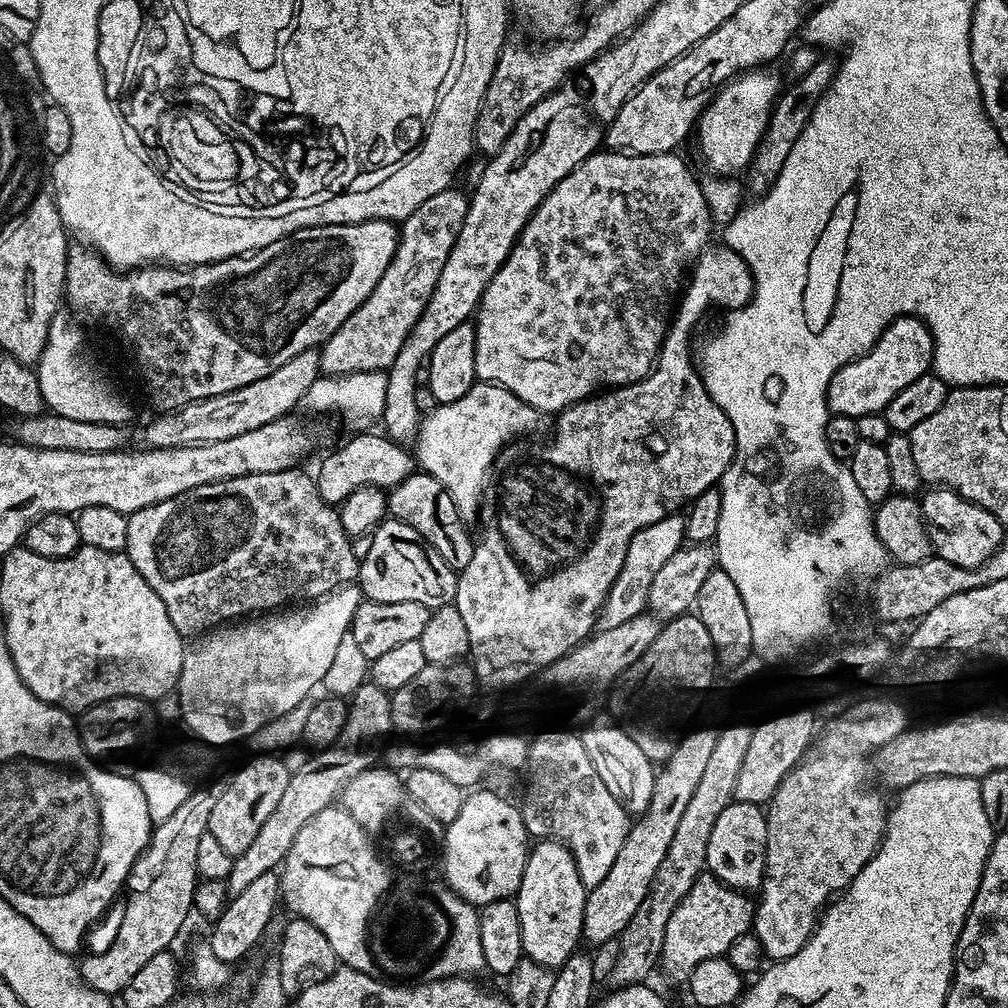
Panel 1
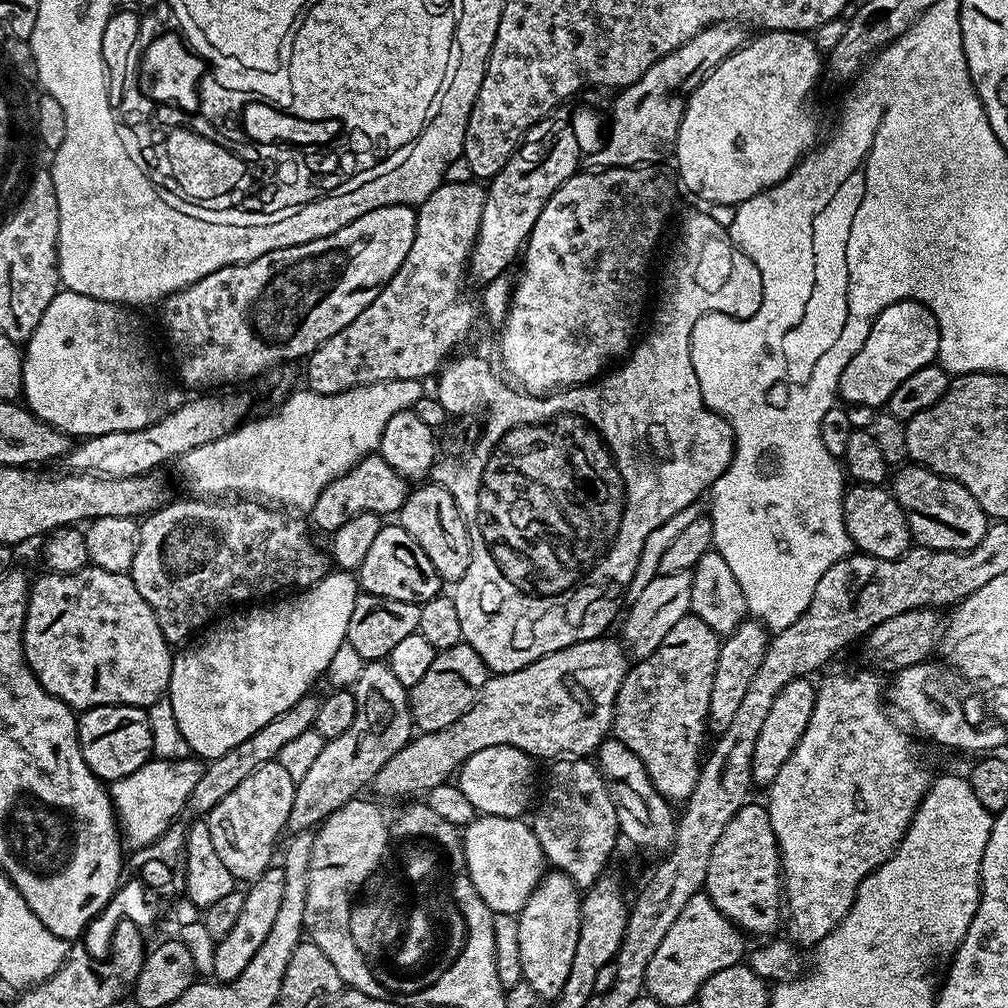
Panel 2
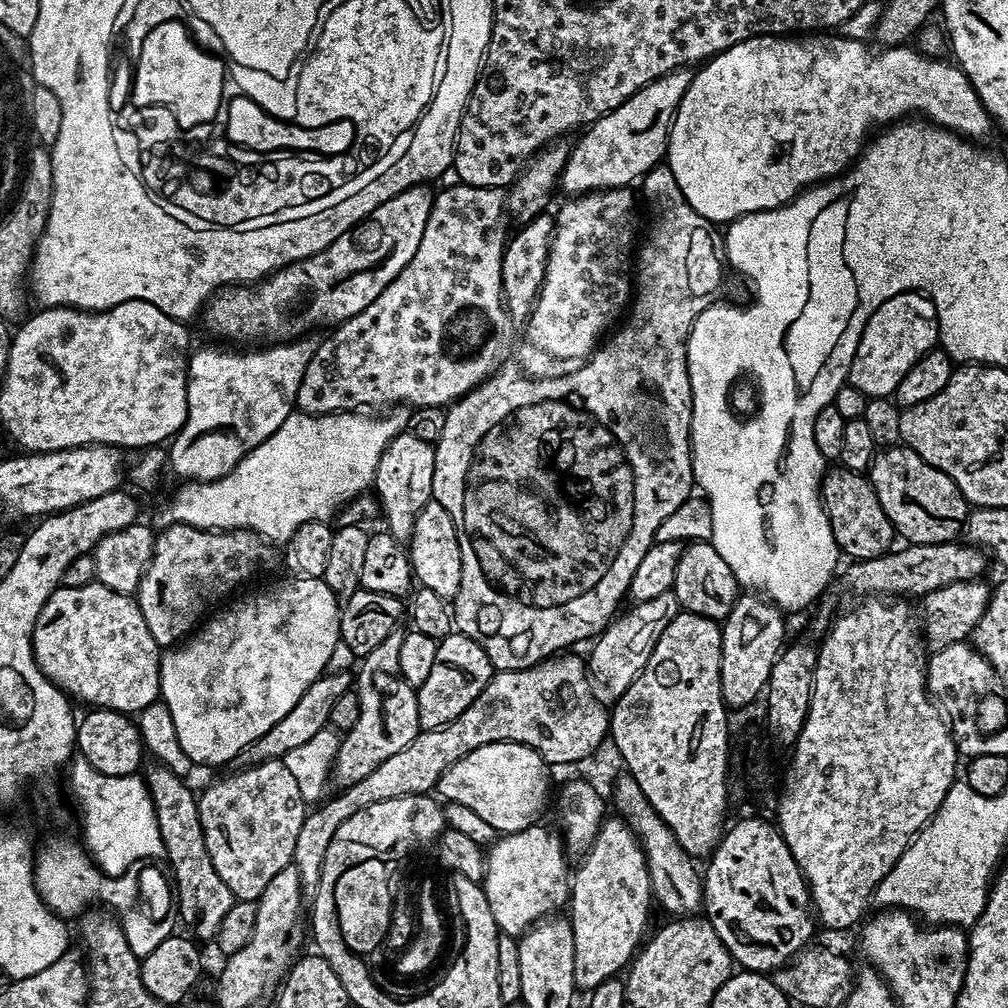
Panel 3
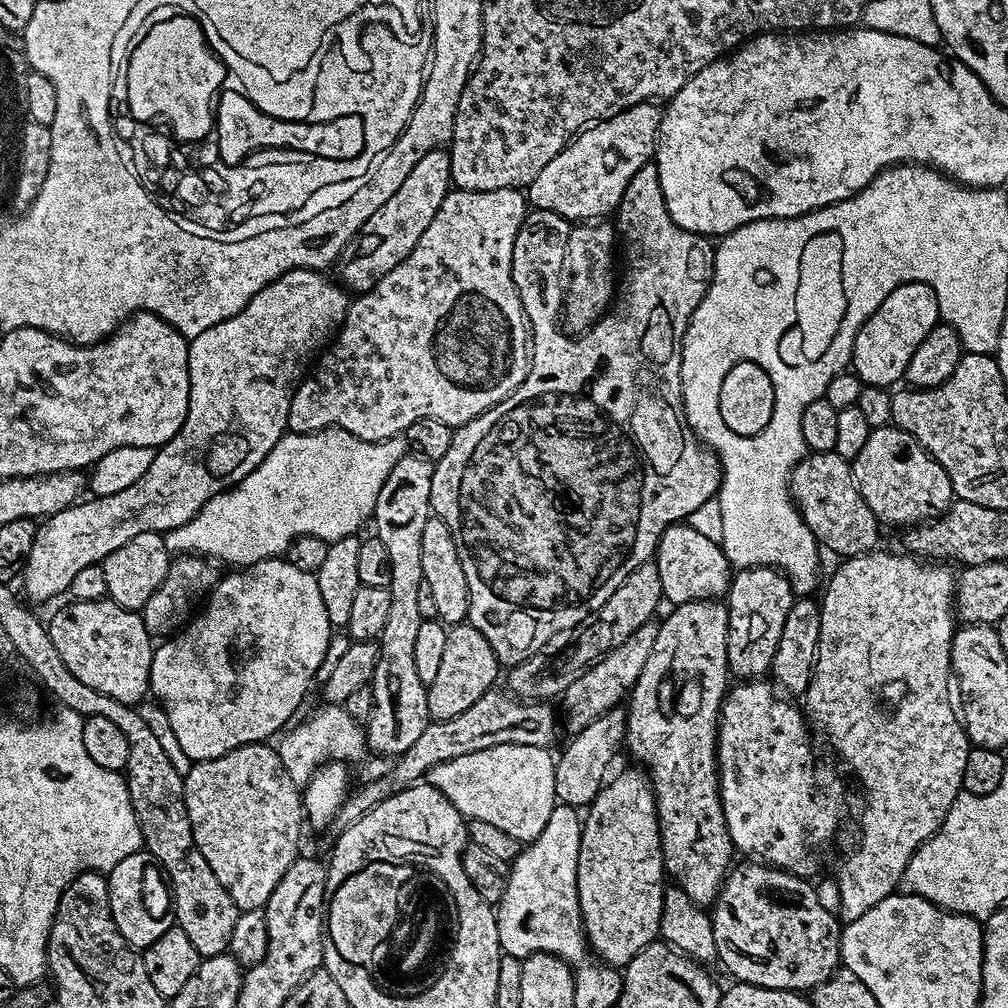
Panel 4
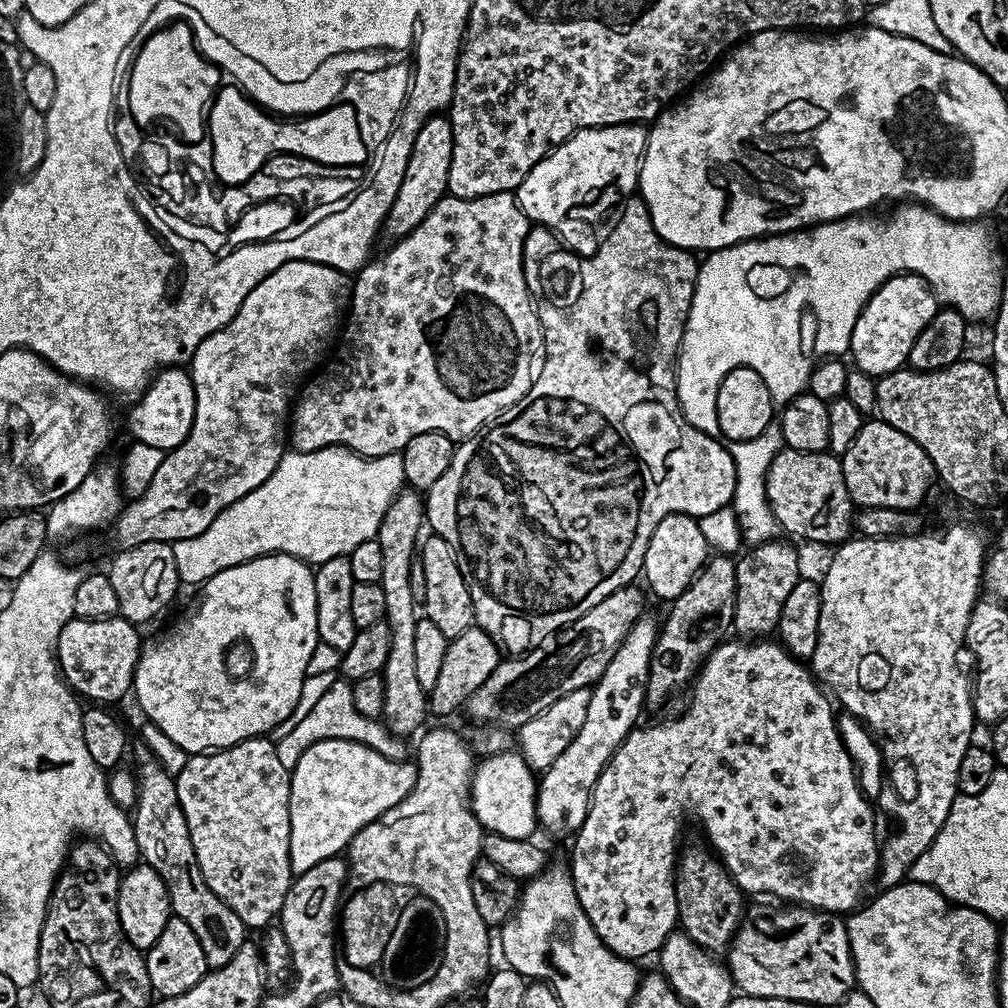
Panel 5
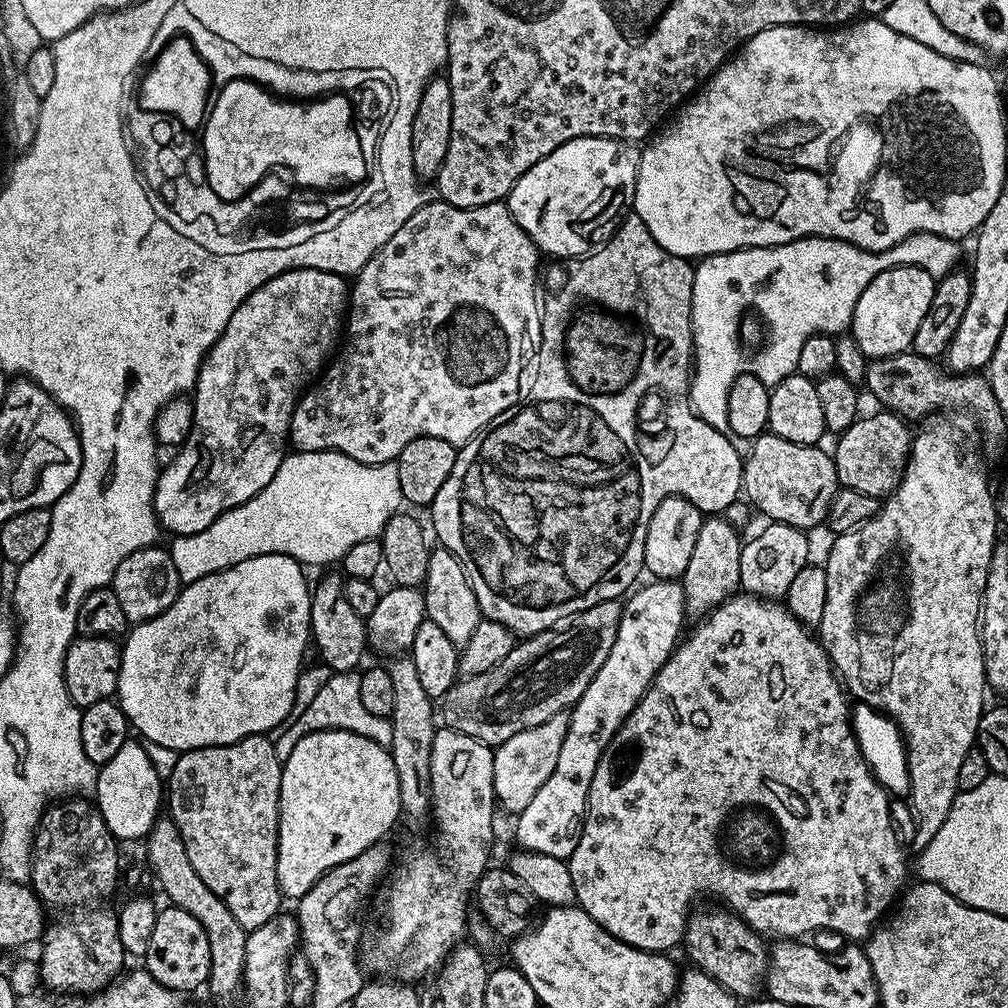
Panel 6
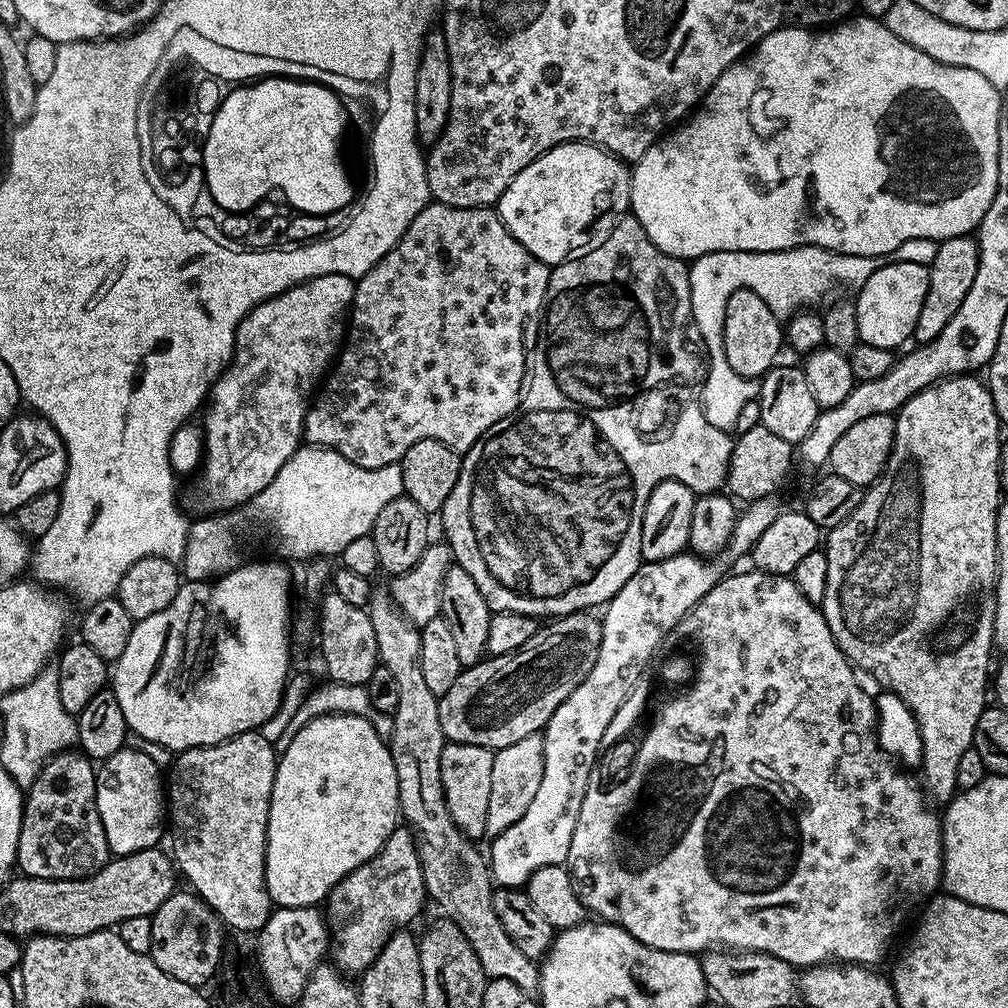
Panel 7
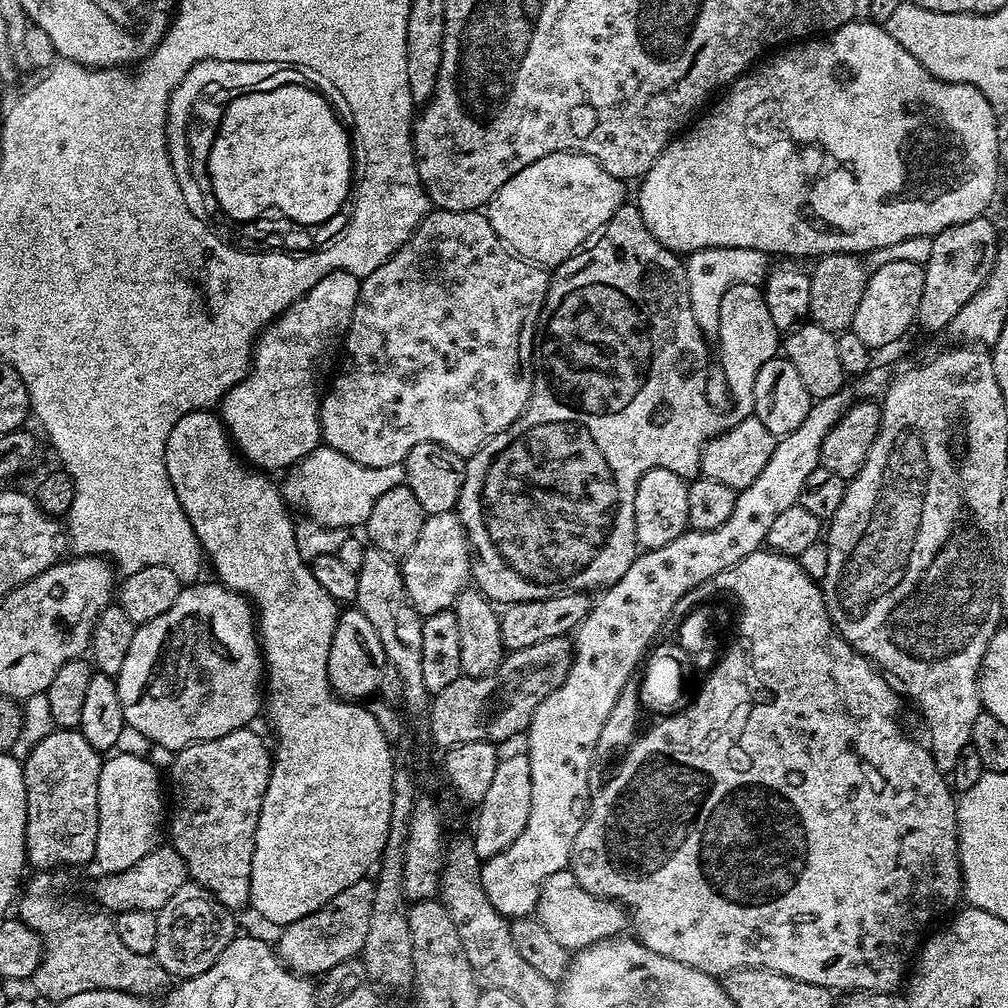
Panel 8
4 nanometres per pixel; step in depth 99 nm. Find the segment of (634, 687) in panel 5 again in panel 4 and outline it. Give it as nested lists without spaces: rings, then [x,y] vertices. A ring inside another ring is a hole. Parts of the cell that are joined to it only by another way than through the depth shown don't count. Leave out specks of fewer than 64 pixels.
[[[617,706],[571,737],[572,741],[565,746],[564,753],[561,756],[559,754],[555,761],[554,786],[559,803],[573,806],[587,806],[592,803],[593,798],[599,794],[606,783],[606,777],[609,775],[608,763],[615,758],[619,748],[621,751],[625,726],[625,709]]]

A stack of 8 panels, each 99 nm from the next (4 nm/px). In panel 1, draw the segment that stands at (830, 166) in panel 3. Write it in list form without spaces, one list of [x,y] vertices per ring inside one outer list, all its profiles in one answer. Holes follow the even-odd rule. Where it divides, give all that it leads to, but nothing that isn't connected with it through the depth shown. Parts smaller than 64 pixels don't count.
[[[749,70],[729,80],[704,107],[694,128],[694,140],[700,143],[700,156],[712,174],[740,174],[747,169],[754,150],[768,129],[772,108],[782,91],[782,83],[772,70]]]

